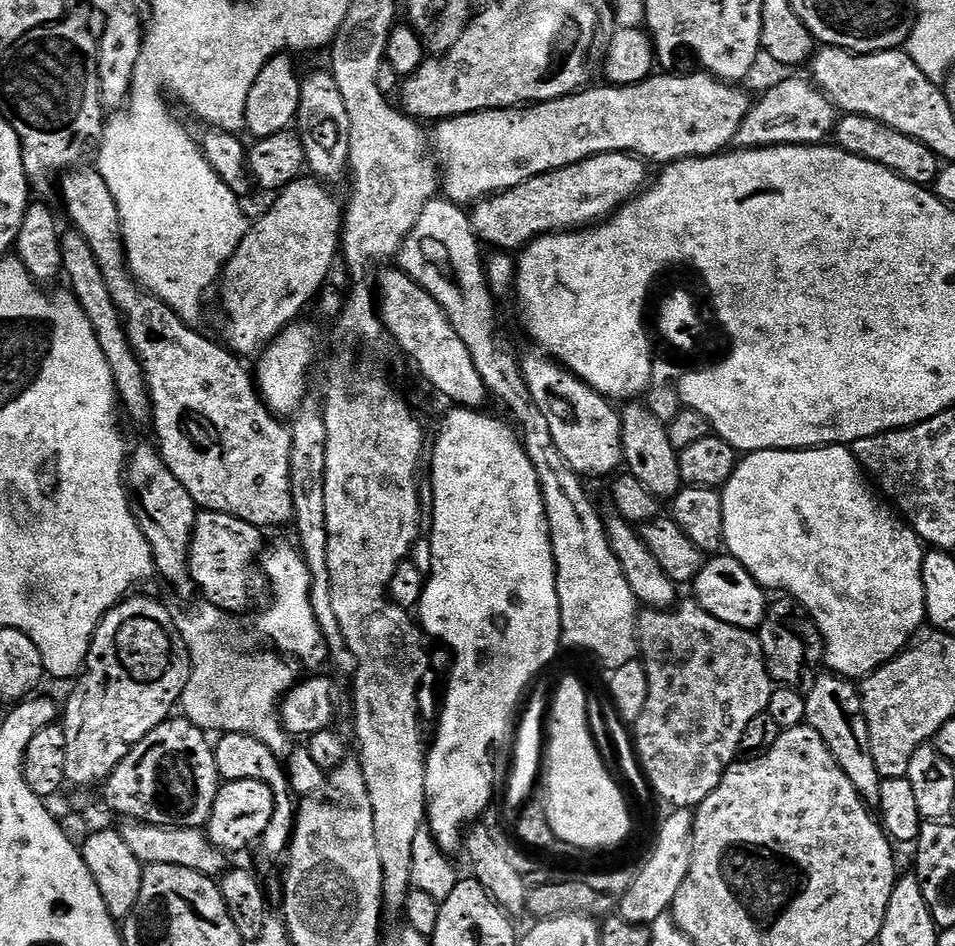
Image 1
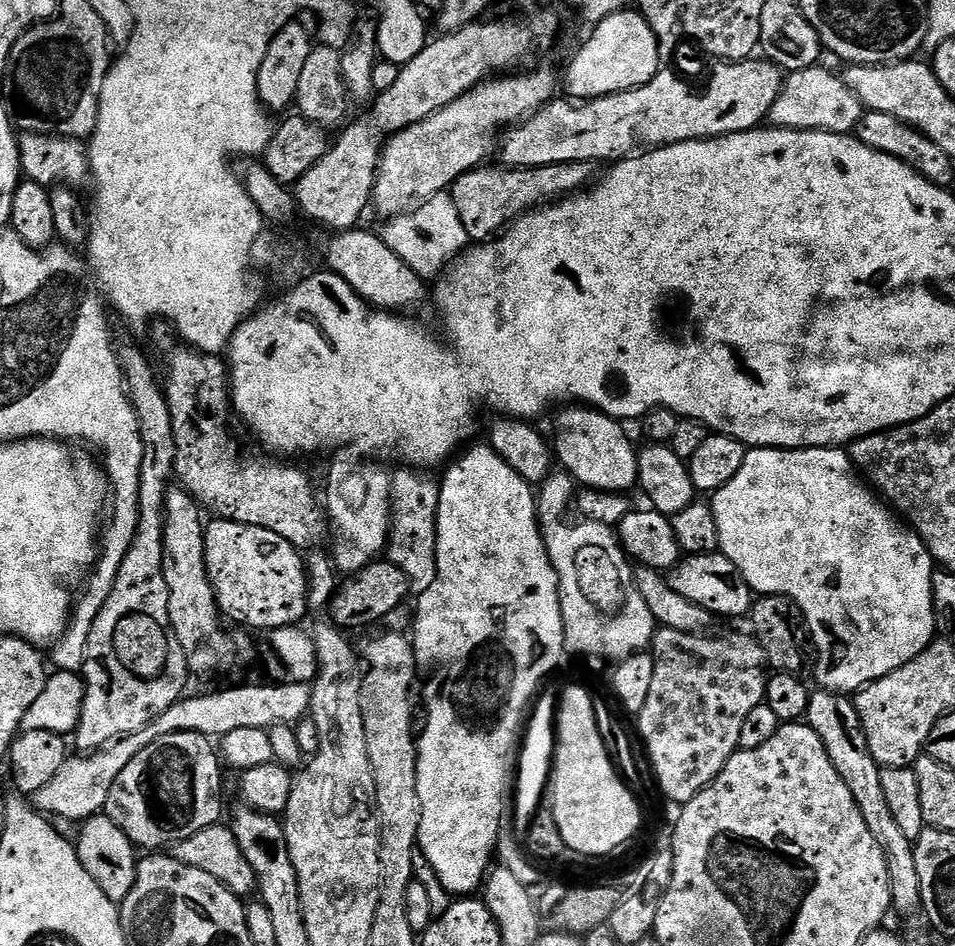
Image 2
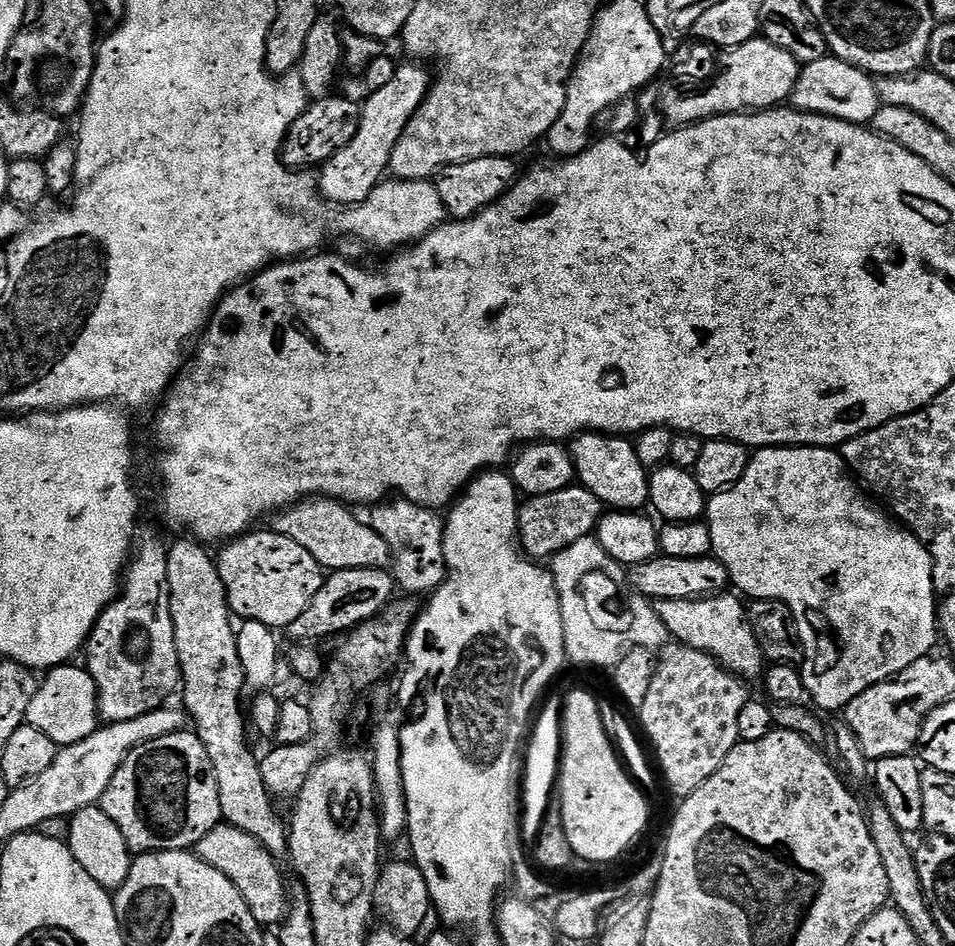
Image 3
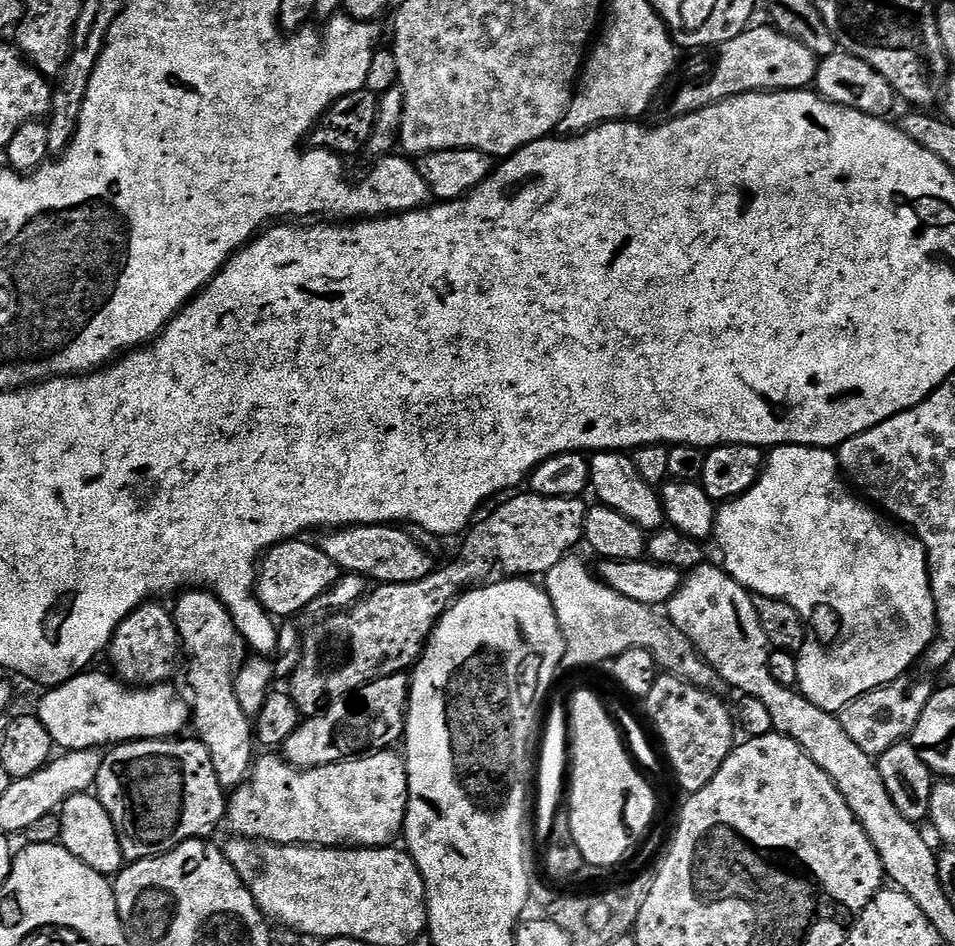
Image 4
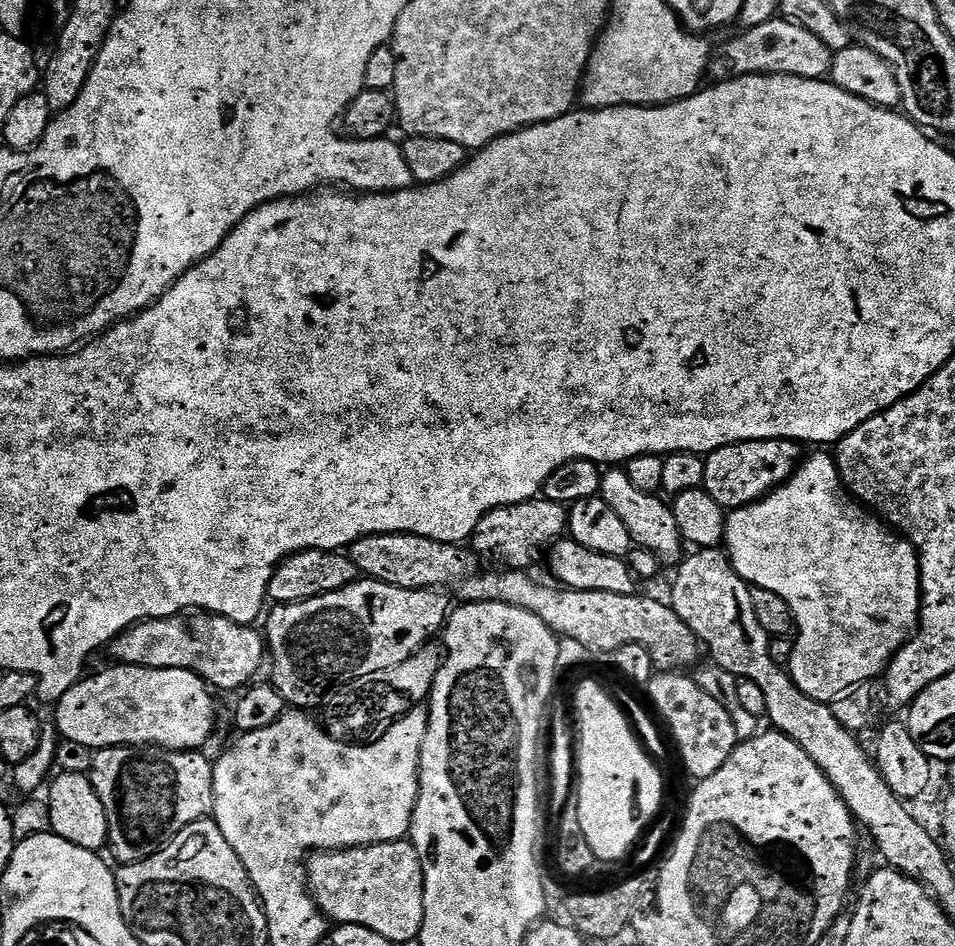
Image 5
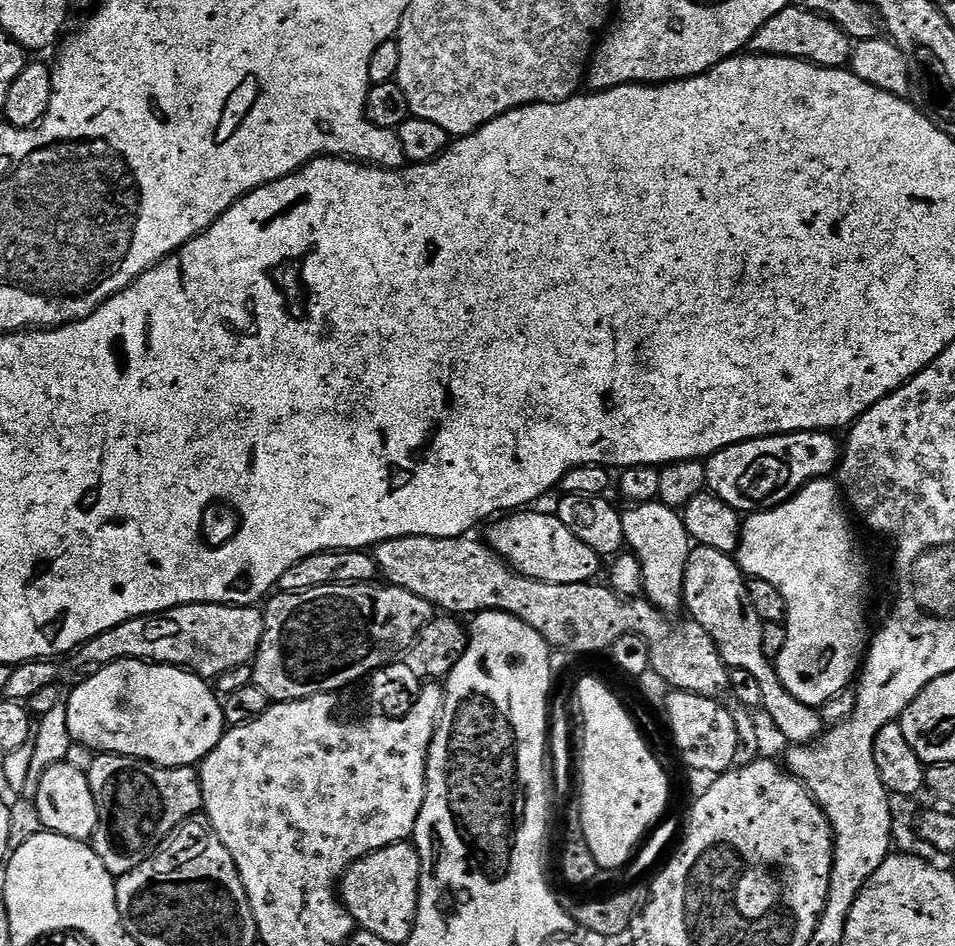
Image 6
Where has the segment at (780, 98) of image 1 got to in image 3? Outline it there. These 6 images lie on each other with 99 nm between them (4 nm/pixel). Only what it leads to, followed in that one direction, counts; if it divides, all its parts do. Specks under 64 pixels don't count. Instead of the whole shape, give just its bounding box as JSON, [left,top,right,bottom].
[790,54,881,126]

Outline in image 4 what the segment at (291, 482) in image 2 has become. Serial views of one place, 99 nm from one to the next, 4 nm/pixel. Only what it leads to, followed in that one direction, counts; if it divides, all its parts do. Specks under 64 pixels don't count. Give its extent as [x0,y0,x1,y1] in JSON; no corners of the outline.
[322,524,434,584]

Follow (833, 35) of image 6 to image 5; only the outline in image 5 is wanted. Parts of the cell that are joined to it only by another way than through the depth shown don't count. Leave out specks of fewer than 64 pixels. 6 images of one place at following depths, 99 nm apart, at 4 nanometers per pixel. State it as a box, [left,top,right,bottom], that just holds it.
[710,18,832,80]

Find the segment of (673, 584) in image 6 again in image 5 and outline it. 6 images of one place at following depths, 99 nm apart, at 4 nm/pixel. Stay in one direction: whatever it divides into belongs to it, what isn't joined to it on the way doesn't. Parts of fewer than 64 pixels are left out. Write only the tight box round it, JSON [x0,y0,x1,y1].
[600,470,682,566]

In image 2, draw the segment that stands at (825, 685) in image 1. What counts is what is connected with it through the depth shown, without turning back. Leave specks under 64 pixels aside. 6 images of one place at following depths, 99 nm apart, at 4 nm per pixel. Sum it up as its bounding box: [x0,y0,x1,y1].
[806,691,922,916]

